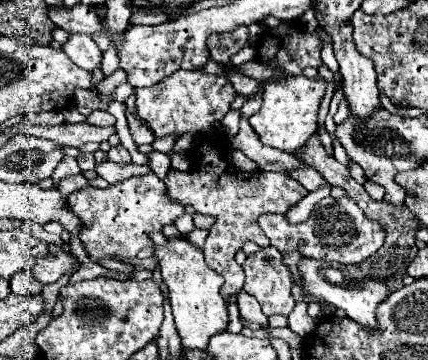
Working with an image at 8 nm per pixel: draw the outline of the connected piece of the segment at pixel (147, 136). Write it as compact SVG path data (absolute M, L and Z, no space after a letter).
M127 109L125 115L127 115L127 121L129 121L129 131L131 131L131 135L133 135L133 141L135 141L137 145L153 143L153 141L155 141L155 135L143 125L143 121L139 119L139 115L137 115L135 109Z

